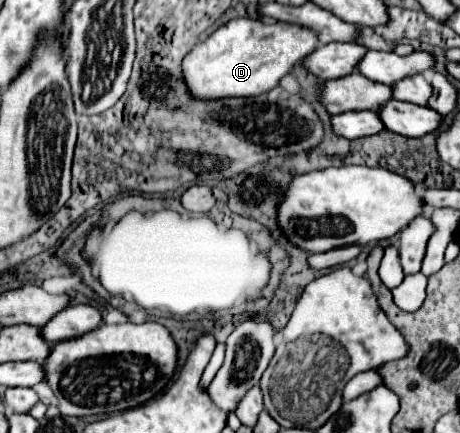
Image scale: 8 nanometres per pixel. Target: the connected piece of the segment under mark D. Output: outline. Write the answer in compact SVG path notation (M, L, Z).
M233 19L221 25L205 41L197 43L181 61L181 77L189 97L201 101L217 101L231 97L263 95L279 85L291 69L313 53L317 37L303 27L289 23L263 25L251 19Z

